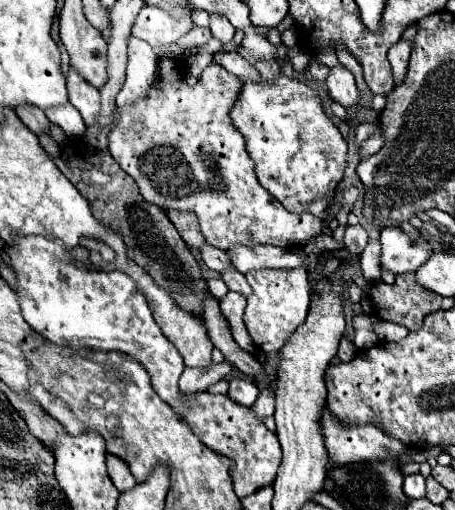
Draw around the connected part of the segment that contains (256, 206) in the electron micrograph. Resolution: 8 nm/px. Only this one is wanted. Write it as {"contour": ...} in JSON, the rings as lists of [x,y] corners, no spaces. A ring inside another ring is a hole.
{"contour":[[[158,50],[156,56],[158,80],[152,86],[152,92],[140,98],[132,108],[120,112],[120,122],[110,134],[108,146],[112,158],[122,166],[124,172],[128,172],[136,180],[142,198],[164,210],[174,208],[194,212],[200,220],[200,230],[206,242],[222,250],[230,250],[236,244],[248,248],[258,244],[288,248],[294,244],[304,244],[310,238],[322,234],[320,218],[312,216],[310,212],[292,214],[284,210],[284,206],[280,206],[280,202],[276,202],[272,194],[260,186],[254,172],[254,162],[246,152],[244,136],[238,132],[230,118],[230,110],[242,90],[240,78],[232,76],[224,66],[210,62],[202,70],[198,82],[194,86],[188,86],[178,78],[176,60],[172,60],[170,56],[162,56]]]}

